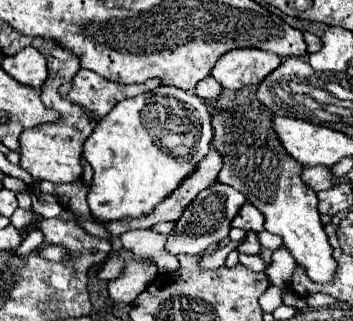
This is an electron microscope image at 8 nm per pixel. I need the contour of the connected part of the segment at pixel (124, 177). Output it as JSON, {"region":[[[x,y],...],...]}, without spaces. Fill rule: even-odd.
{"region":[[[157,87],[119,103],[97,123],[93,135],[83,145],[83,157],[93,169],[91,191],[87,193],[93,221],[105,225],[149,215],[197,169],[197,163],[209,153],[211,137],[213,129],[207,105],[183,89]],[[171,135],[179,135],[181,139],[173,143]],[[179,147],[181,159],[163,151]]]}

